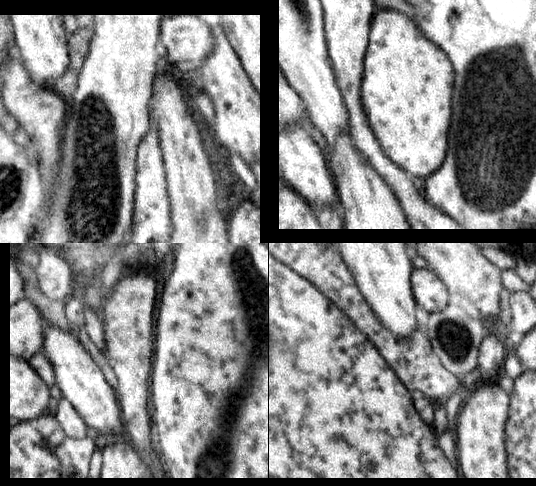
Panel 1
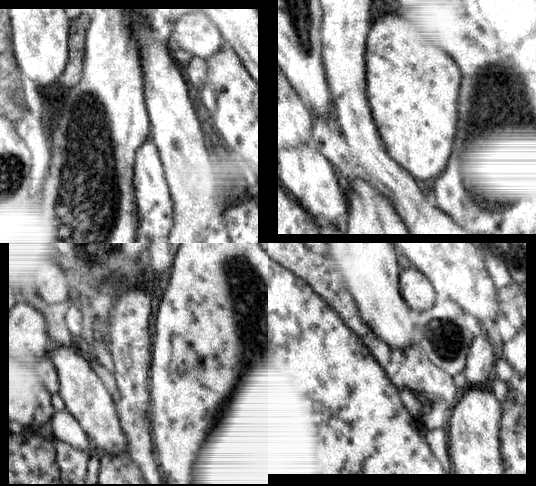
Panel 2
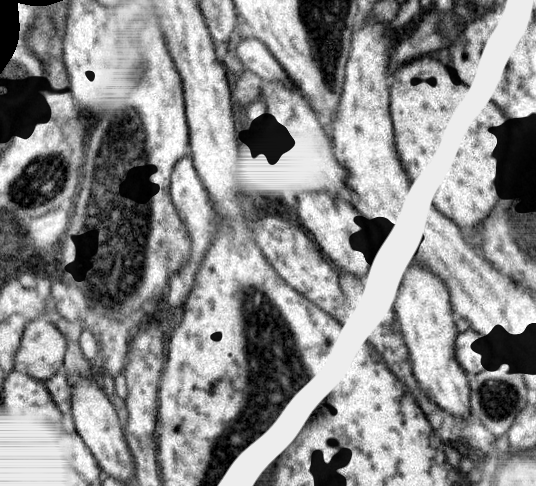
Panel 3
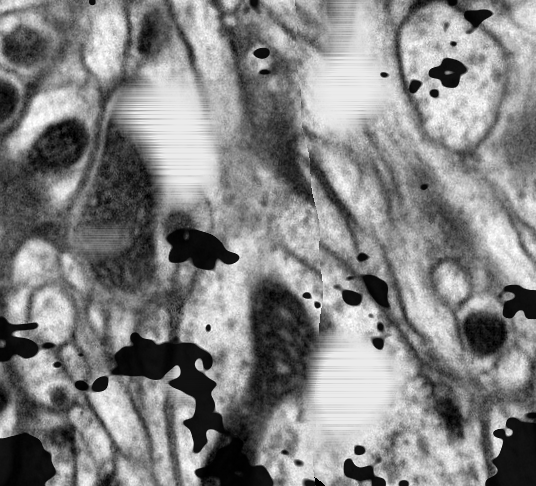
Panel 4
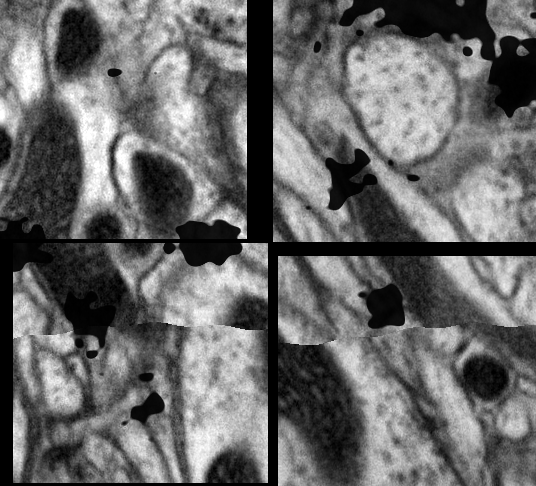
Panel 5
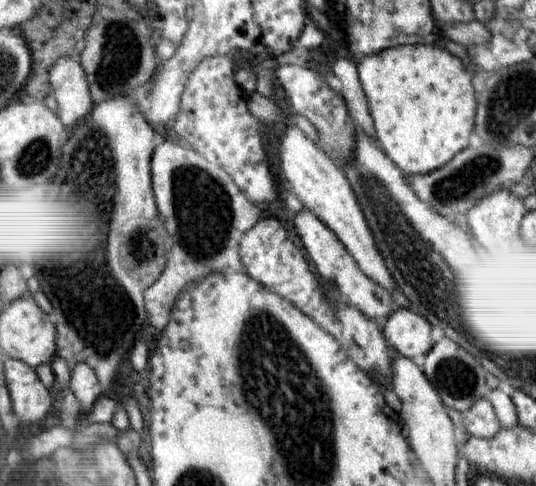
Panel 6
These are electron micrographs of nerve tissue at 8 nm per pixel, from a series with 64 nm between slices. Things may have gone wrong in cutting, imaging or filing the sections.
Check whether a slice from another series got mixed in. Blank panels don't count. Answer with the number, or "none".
none

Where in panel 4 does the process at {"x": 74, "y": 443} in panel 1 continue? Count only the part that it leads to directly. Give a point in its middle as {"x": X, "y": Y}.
{"x": 87, "y": 482}

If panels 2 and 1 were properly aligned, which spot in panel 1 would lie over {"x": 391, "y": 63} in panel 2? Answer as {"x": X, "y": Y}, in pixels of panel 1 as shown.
{"x": 391, "y": 58}

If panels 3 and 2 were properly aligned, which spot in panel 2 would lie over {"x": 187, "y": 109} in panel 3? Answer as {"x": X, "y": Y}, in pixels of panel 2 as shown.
{"x": 144, "y": 96}

